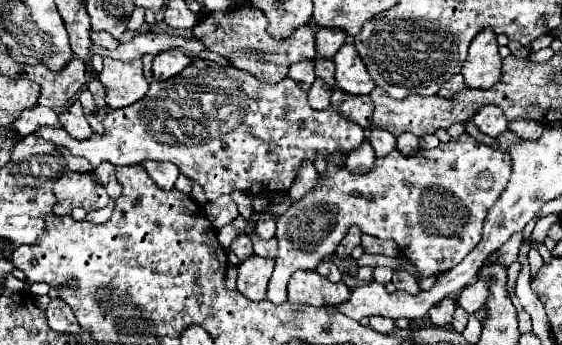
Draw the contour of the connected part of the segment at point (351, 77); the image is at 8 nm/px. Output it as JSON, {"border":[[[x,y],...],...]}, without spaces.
{"border":[[[346,43],[338,49],[334,55],[336,63],[336,85],[342,91],[348,91],[352,95],[370,95],[376,83],[370,79],[358,51],[352,43]]]}

